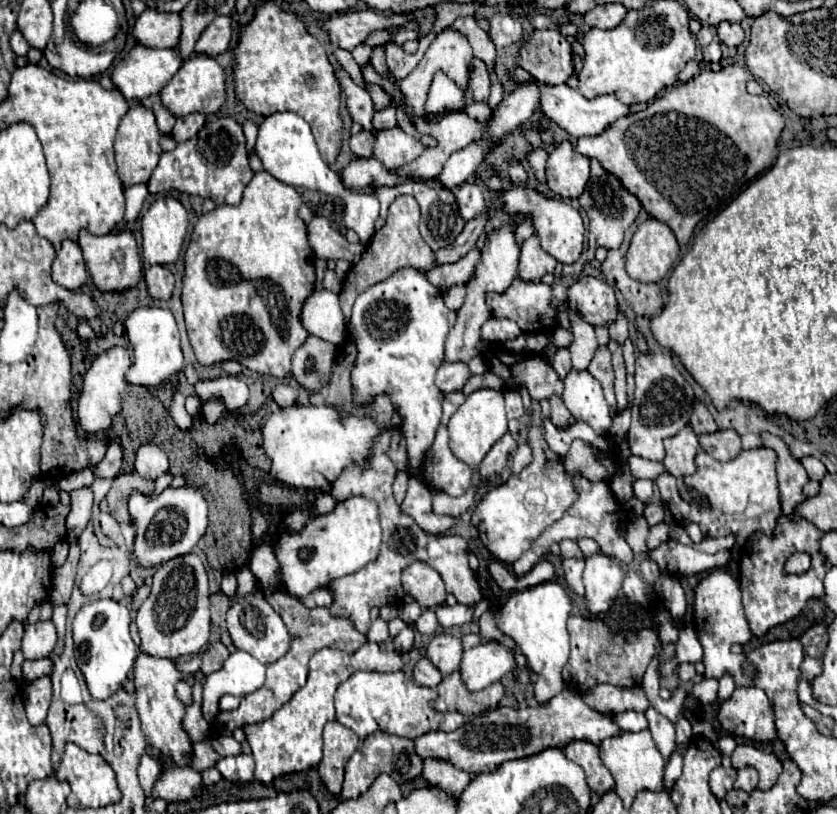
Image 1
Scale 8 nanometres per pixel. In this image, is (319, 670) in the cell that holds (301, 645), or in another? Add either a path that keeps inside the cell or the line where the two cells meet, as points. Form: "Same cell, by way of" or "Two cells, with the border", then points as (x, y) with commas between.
Two cells, with the border (281, 709), (294, 696), (294, 693), (306, 684), (309, 673), (309, 660), (316, 651), (324, 647), (333, 647), (351, 653), (367, 643)

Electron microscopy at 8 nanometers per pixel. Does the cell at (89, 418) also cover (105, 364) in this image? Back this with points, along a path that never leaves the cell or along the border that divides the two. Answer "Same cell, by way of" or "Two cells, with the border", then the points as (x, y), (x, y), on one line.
Same cell, by way of (98, 391)

